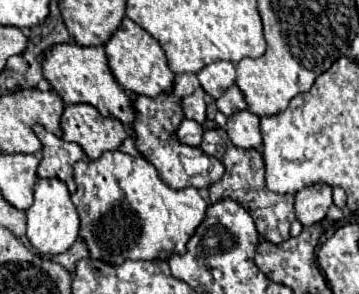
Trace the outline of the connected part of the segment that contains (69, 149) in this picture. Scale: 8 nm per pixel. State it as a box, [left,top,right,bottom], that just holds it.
[33,125,87,193]

